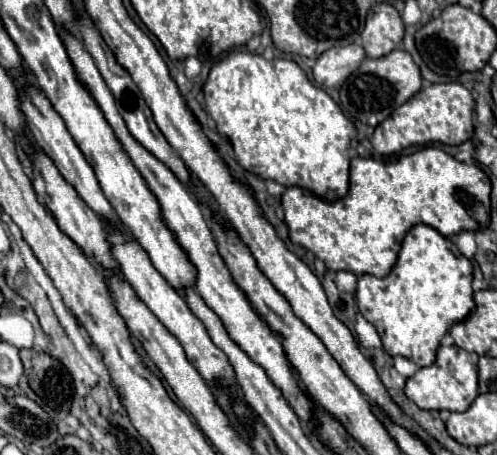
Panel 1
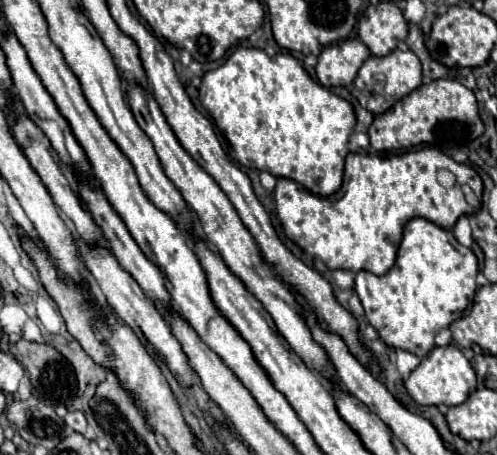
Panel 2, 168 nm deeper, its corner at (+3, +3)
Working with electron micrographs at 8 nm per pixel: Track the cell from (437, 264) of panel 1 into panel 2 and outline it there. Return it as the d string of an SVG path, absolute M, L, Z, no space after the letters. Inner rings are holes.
M416 217L404 227L404 239L398 249L398 257L394 267L386 275L374 275L370 271L356 273L354 291L358 293L366 317L370 325L380 333L386 345L410 351L418 357L426 357L434 349L434 337L440 329L448 327L452 321L464 317L468 303L472 307L476 295L476 275L478 275L478 259L470 247L464 247L456 241L456 237L428 219Z

